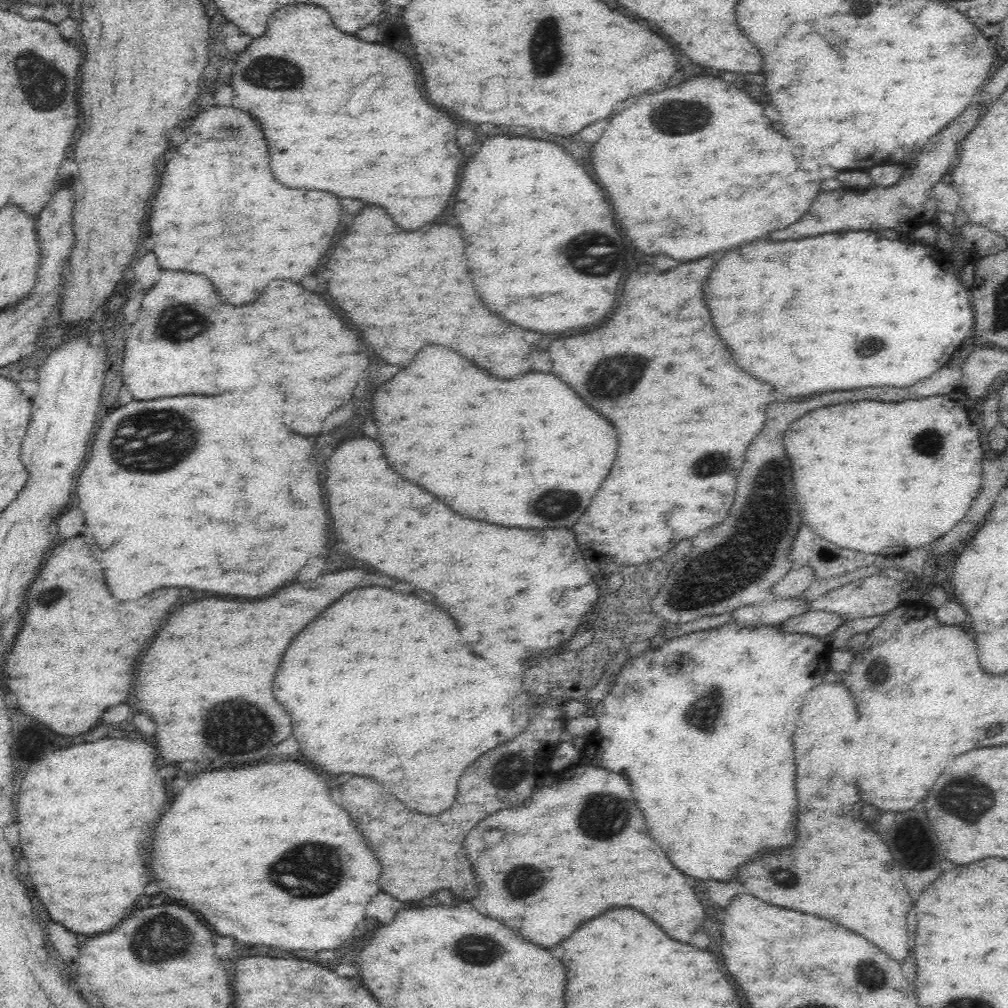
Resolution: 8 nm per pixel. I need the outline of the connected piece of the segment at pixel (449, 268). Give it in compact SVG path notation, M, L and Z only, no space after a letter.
M380 206L362 210L346 236L342 236L330 258L328 268L334 276L328 282L328 292L336 306L346 312L350 322L358 326L364 342L388 364L408 366L416 352L426 344L440 344L460 352L476 366L488 370L500 380L514 378L522 372L532 370L530 344L524 340L524 330L516 324L508 324L490 312L478 298L472 276L468 274L462 230L448 224L426 224L416 232L400 230Z

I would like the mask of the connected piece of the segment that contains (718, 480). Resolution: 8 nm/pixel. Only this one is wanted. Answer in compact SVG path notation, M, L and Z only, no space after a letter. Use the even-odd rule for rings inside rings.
M700 258L700 260L694 260L694 262L686 262L686 264L678 266L678 268L672 268L670 272L664 272L664 274L654 274L650 270L650 272L640 272L644 278L636 278L636 272L632 272L632 276L626 280L626 284L622 288L622 296L618 300L618 308L608 316L608 320L598 330L590 330L586 334L554 340L548 346L550 354L552 354L552 360L554 360L552 362L552 374L556 374L566 384L570 384L570 388L574 388L574 392L578 392L592 408L596 408L600 414L604 414L608 420L612 420L612 424L618 430L620 448L618 448L618 458L616 458L616 462L612 466L612 472L606 476L604 484L600 486L600 490L594 496L588 512L584 512L580 522L576 522L576 526L572 528L576 532L580 548L584 552L588 552L592 556L592 560L598 560L598 558L606 556L610 562L616 562L616 564L624 566L654 562L660 556L664 556L680 540L694 538L702 530L724 522L728 512L730 512L730 506L732 506L734 494L736 494L736 478L738 478L738 472L740 472L740 468L744 464L746 448L754 440L754 436L758 436L760 430L764 428L764 424L766 424L766 410L768 410L768 404L776 400L774 398L776 392L774 392L774 388L770 384L748 376L744 370L736 370L738 366L736 366L734 360L722 360L722 358L730 358L730 352L728 352L726 344L720 340L720 336L714 330L712 316L708 312L708 306L704 304L704 292L702 292L704 282L706 282L708 274L712 272L714 264L716 264L714 258ZM714 454L726 454L726 458L728 458L726 468L716 472L716 474L714 474Z

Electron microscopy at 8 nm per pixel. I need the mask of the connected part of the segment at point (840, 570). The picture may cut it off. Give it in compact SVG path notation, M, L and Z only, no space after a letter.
M804 524L799 528L788 552L790 569L810 566L814 569L814 578L818 580L850 574L874 563L876 557L832 544Z

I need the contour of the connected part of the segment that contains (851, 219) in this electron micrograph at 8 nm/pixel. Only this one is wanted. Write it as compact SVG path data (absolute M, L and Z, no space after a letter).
M972 104L960 118L952 120L952 124L942 130L942 134L934 136L934 140L926 144L926 148L920 152L918 158L914 158L896 184L884 188L870 188L864 192L834 190L834 192L820 194L812 204L812 208L796 224L778 232L770 232L766 240L780 242L780 240L818 236L826 232L838 232L838 230L878 230L880 232L886 228L900 234L912 232L920 226L932 223L937 210L933 184L941 178L948 178L959 153L958 142L978 124L982 114L984 114L984 108Z

